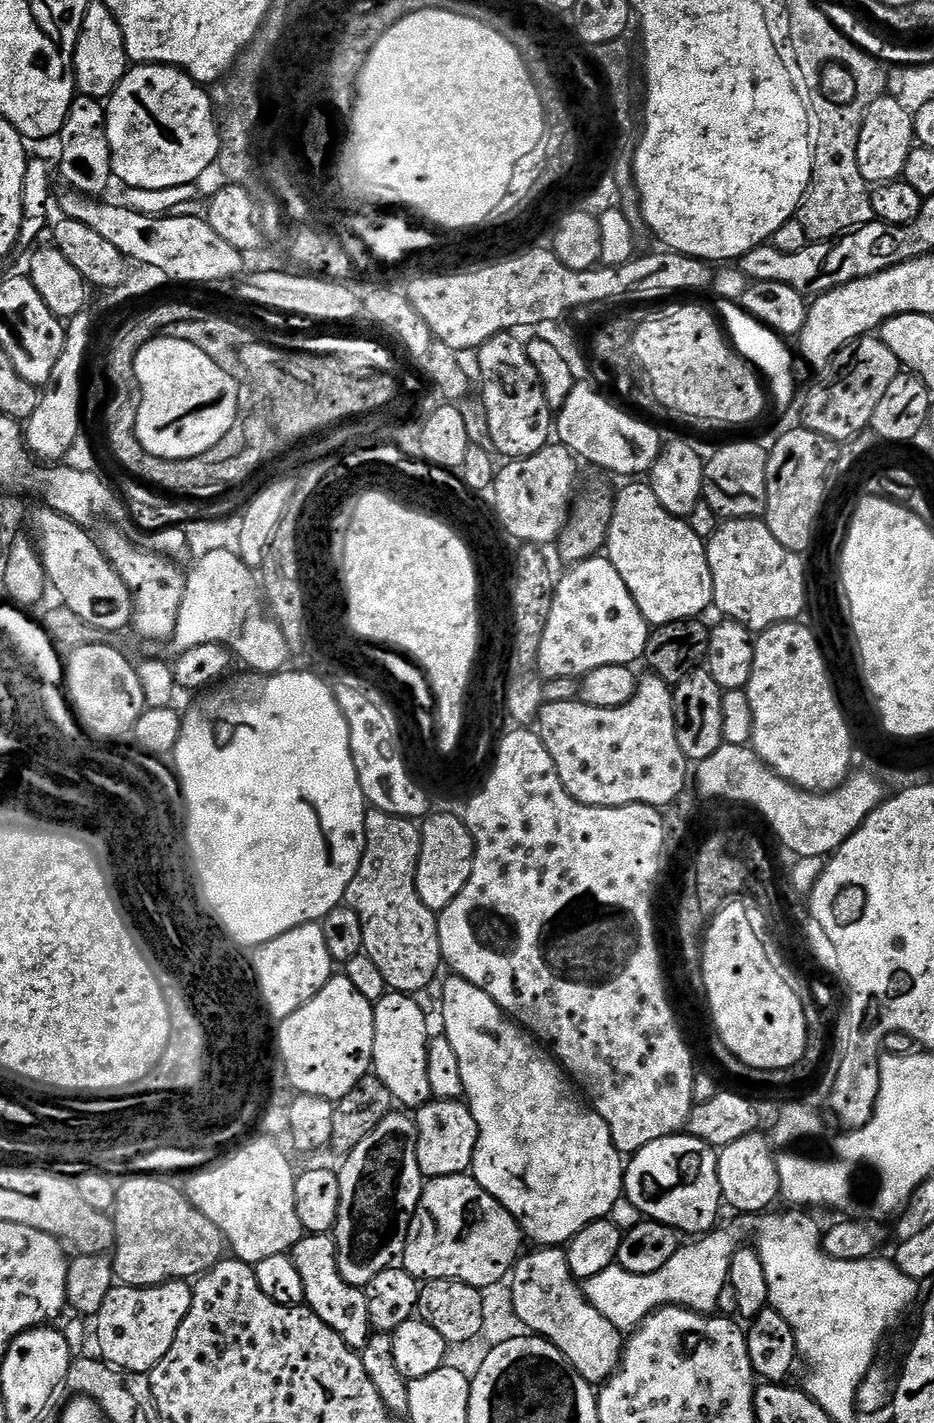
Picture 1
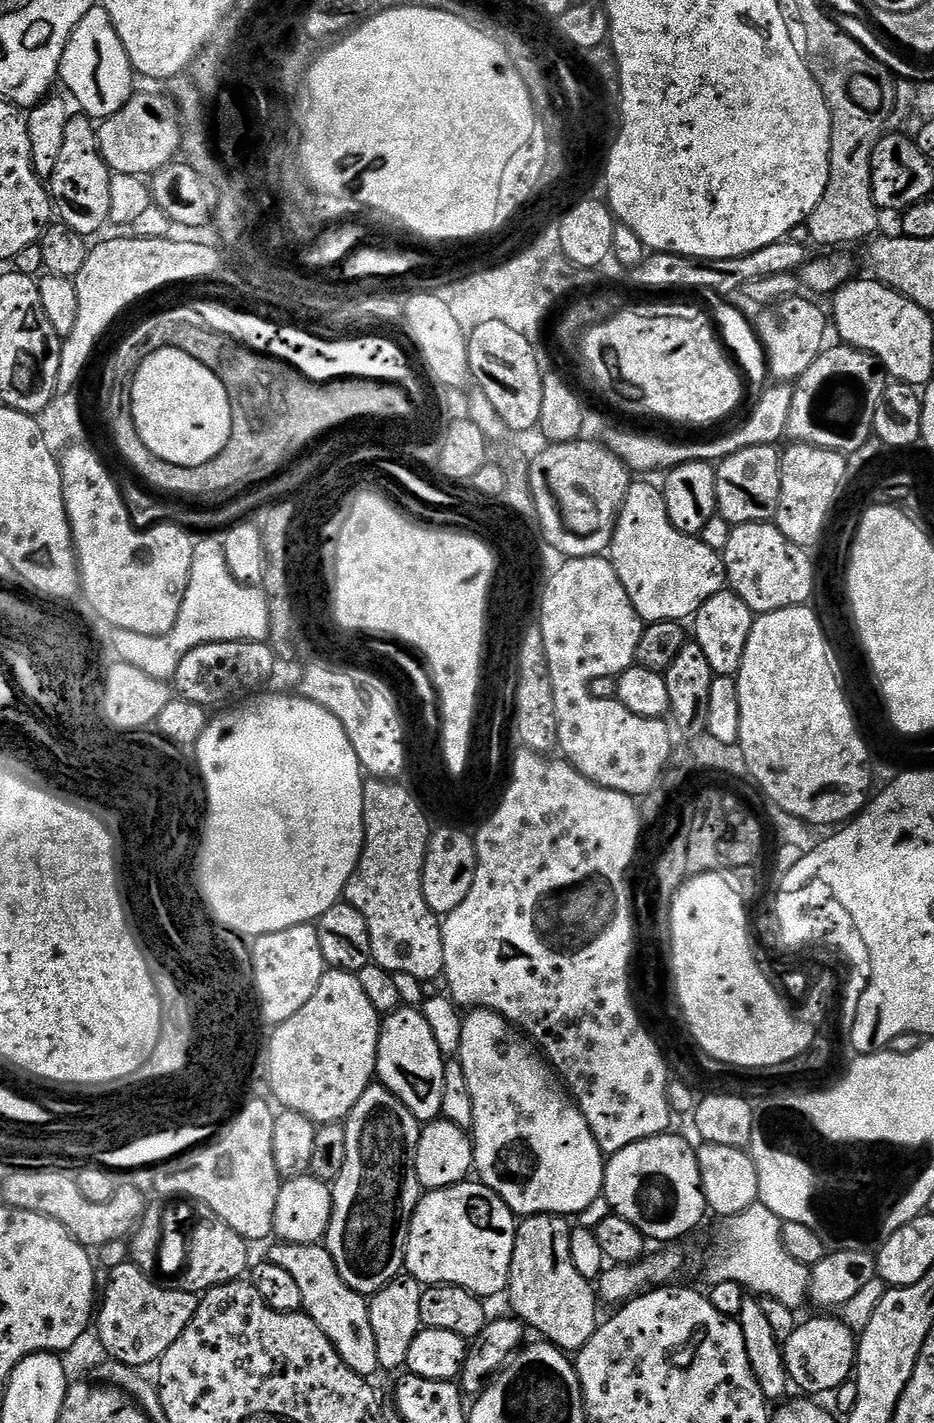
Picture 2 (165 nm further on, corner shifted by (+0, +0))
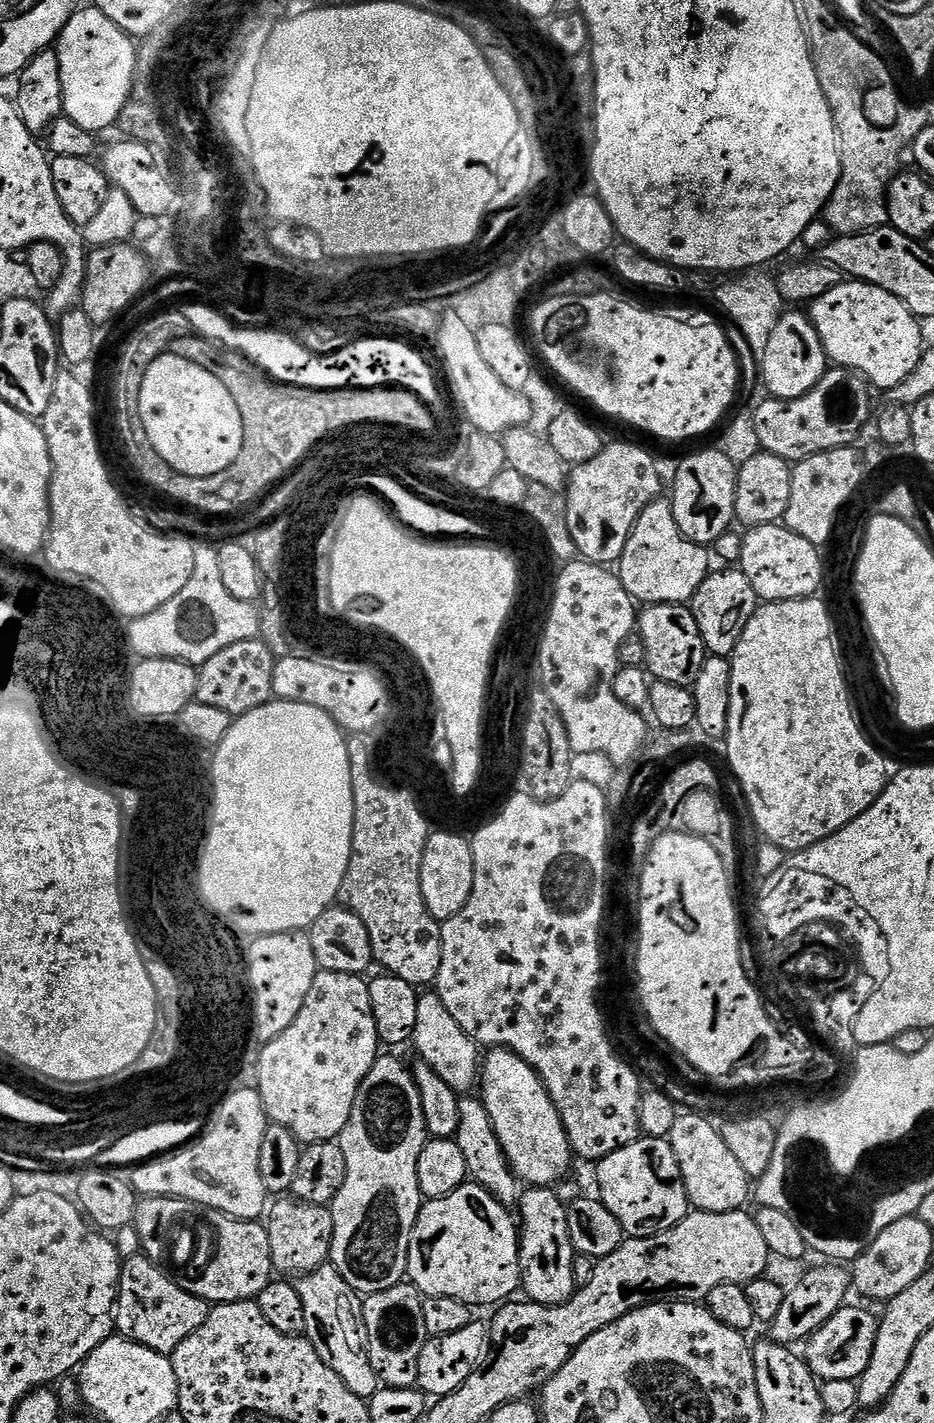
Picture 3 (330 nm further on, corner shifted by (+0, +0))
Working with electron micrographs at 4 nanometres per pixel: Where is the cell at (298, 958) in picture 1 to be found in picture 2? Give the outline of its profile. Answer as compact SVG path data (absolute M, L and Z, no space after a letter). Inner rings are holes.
M299 924L274 934L262 934L262 938L258 938L251 946L260 1014L272 1026L286 1022L286 1018L298 1014L298 1010L310 1002L310 997L314 990L318 990L318 982L322 982L326 971L316 925Z

